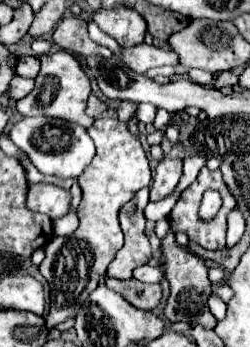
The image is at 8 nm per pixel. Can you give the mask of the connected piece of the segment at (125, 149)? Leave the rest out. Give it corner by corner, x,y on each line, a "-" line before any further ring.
97,119
87,133
95,141
97,153
89,167
85,167
79,175
79,185
83,191
83,199
79,203
79,227
69,237
55,235
45,245
45,261
39,265
39,271
47,279
51,291
51,309
45,315
49,331
67,319
73,319
87,295
97,287
99,279
105,277
107,265
123,247
117,213
141,187
151,183
147,155
139,139
127,131
127,123
117,119

